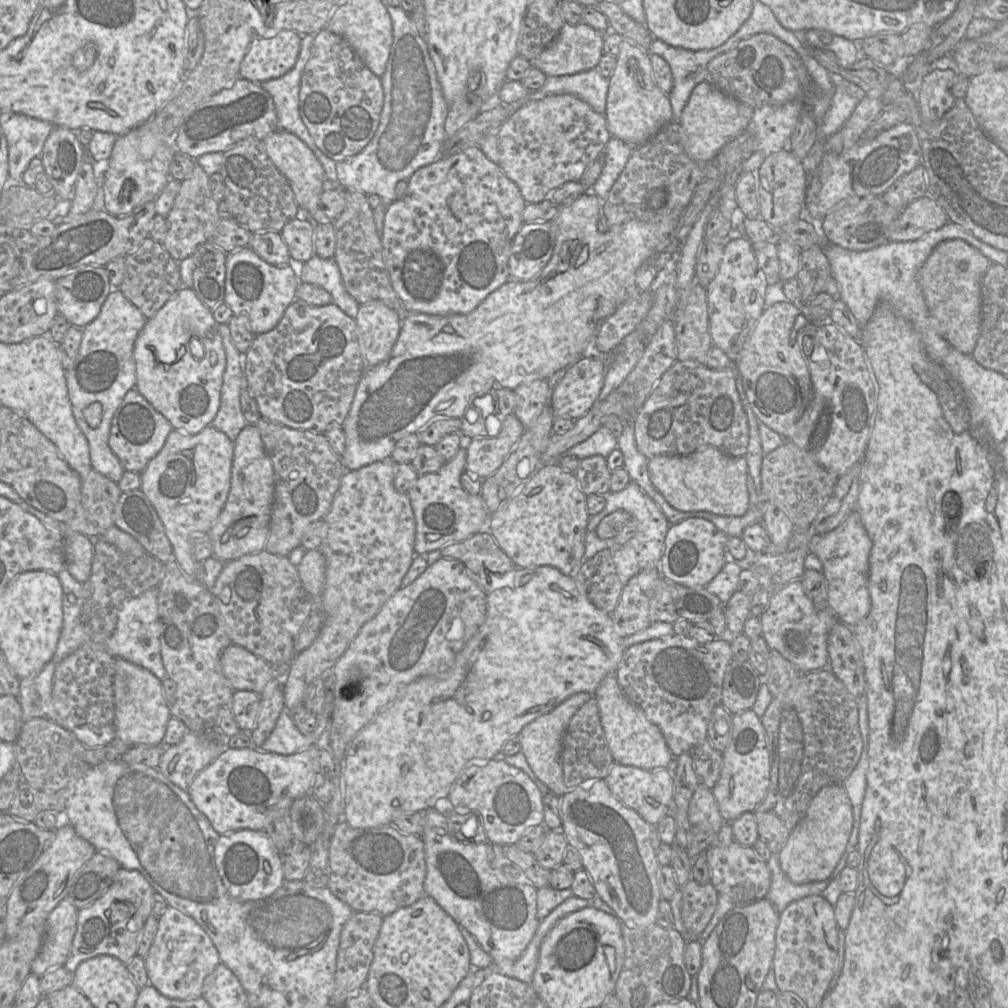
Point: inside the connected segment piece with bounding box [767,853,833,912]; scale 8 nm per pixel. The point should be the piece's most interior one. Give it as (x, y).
(782, 892)

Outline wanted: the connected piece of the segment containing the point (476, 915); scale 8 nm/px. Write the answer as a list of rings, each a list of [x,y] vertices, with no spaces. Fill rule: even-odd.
[[[427,808],[421,810],[423,812],[424,820],[424,830],[421,835],[421,839],[424,843],[424,852],[425,852],[425,862],[426,862],[426,877],[424,880],[424,890],[426,895],[432,897],[437,904],[448,914],[450,915],[460,927],[468,930],[482,947],[482,949],[487,952],[493,959],[494,964],[497,964],[499,961],[514,961],[516,960],[526,949],[529,942],[535,935],[540,921],[537,918],[537,889],[529,884],[522,884],[514,881],[512,878],[507,877],[503,869],[493,868],[491,862],[494,858],[494,852],[492,850],[492,844],[490,842],[485,843],[475,843],[468,840],[458,839],[449,824],[449,821],[445,815],[442,815],[440,812],[436,811],[435,808]]]

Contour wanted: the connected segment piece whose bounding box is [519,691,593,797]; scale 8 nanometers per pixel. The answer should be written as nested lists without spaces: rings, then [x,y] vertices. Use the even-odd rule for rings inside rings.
[[[586,691],[573,693],[550,711],[526,724],[519,732],[521,752],[529,766],[550,791],[559,797],[568,791],[564,783],[561,762],[562,739],[573,715],[592,696],[592,693]]]

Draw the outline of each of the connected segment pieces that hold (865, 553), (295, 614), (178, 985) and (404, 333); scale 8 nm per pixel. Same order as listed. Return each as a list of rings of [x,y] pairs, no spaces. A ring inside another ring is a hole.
[[[857,509],[837,528],[826,534],[817,534],[813,529],[813,523],[808,529],[794,526],[786,551],[798,548],[806,548],[809,554],[815,554],[822,563],[822,573],[828,583],[827,608],[850,628],[866,618],[871,609],[868,581],[870,537]]]
[[[264,549],[262,551],[259,551],[253,554],[248,554],[240,558],[230,560],[224,564],[223,569],[220,572],[215,582],[215,585],[210,590],[224,618],[224,621],[226,624],[226,632],[232,644],[235,644],[247,649],[254,655],[268,662],[270,665],[279,665],[284,663],[290,663],[292,661],[292,659],[296,655],[296,651],[294,648],[294,639],[296,635],[299,633],[299,631],[301,630],[306,620],[308,619],[310,613],[312,612],[314,608],[314,599],[312,598],[311,594],[303,586],[298,574],[297,567],[289,561],[288,556],[273,554]]]
[[[170,906],[159,917],[158,931],[144,961],[149,984],[163,996],[175,1000],[202,997],[204,978],[221,963],[219,953],[205,930],[193,918]]]
[[[587,192],[573,203],[562,207],[552,221],[557,226],[557,238],[552,256],[538,276],[531,280],[509,280],[491,292],[472,312],[468,314],[430,315],[425,313],[407,313],[402,318],[401,329],[397,341],[389,357],[378,365],[366,367],[355,391],[350,410],[342,423],[346,436],[346,448],[340,456],[347,470],[391,457],[396,443],[404,436],[418,433],[429,422],[438,417],[461,418],[475,397],[489,393],[495,387],[515,389],[522,383],[543,379],[550,381],[552,390],[564,376],[566,368],[587,354],[593,345],[595,335],[605,319],[629,298],[629,289],[635,282],[638,270],[659,253],[666,250],[672,241],[672,234],[678,224],[680,214],[669,214],[659,221],[632,219],[619,225],[610,226],[606,232],[600,232],[597,224],[600,216],[602,200],[593,192]]]

